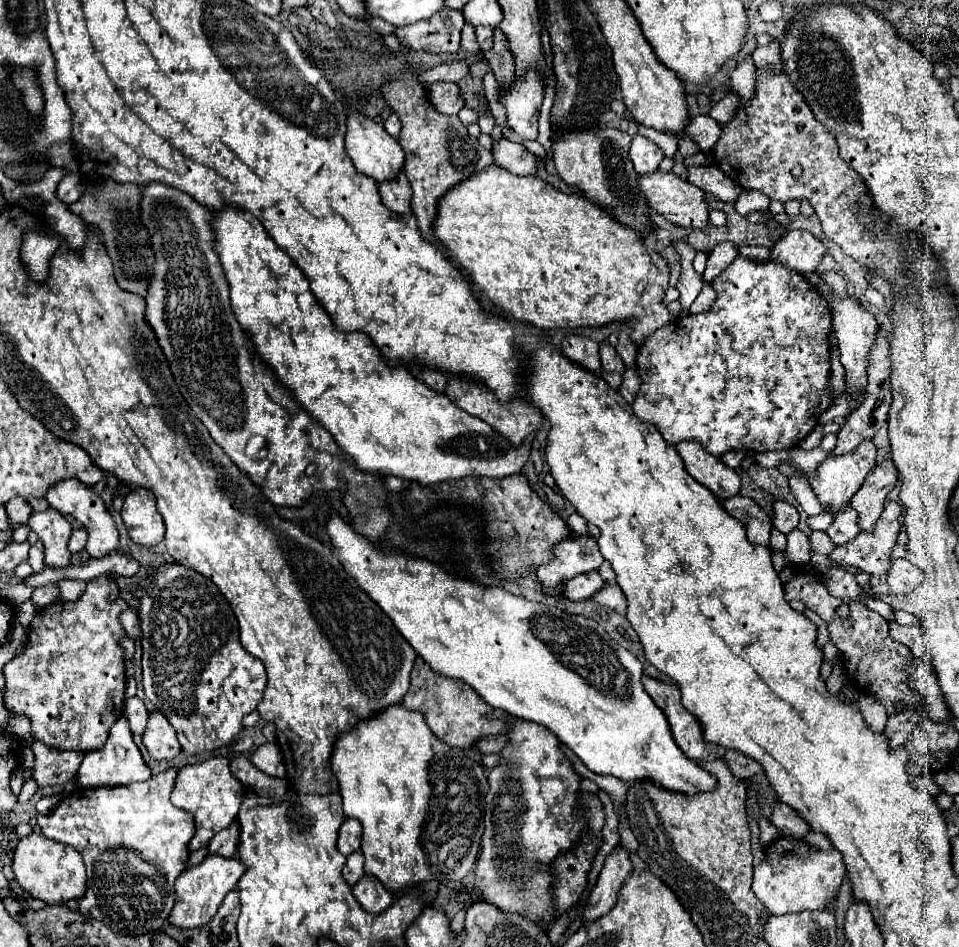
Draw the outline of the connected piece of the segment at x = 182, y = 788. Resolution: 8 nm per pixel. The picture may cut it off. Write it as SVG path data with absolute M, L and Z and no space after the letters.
M210 757L202 763L182 767L176 775L176 783L174 783L174 789L170 793L170 801L176 807L188 811L196 823L196 833L188 845L190 851L198 851L198 849L206 847L208 841L218 831L222 831L224 827L228 827L236 819L236 813L238 813L240 803L244 799L244 787L230 773L228 765L230 765L230 761L226 757Z

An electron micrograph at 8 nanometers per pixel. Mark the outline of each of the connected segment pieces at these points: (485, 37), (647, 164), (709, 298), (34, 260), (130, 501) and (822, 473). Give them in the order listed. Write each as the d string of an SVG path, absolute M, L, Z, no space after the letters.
M478 26L475 28L476 39L480 43L482 51L490 51L492 49L492 29L491 27Z
M640 133L632 139L632 145L630 145L630 159L634 163L634 169L640 173L640 175L648 175L648 173L654 173L658 169L658 165L662 163L664 159L664 153L662 149L652 143L650 139L642 137Z
M704 283L700 295L698 295L696 301L690 305L690 313L704 313L704 311L714 303L714 297L716 297L716 293L714 293L712 285L710 285L710 283Z
M40 233L26 235L26 241L22 243L22 259L26 259L26 267L32 269L36 281L46 279L46 269L56 247L58 241L50 241L50 237L42 237Z
M132 489L126 495L120 515L134 543L154 547L164 539L164 521L156 509L156 497L150 489Z
M864 439L854 451L840 455L840 457L832 457L832 459L820 463L818 471L810 477L810 481L812 481L814 493L818 495L820 503L824 505L824 511L836 515L844 505L850 503L850 497L858 491L858 487L864 483L864 479L874 471L876 453L878 453L878 447L874 445L874 439Z

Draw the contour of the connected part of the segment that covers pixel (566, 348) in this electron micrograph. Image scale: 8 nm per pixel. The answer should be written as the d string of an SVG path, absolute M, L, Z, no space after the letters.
M568 335L562 341L562 353L568 359L584 365L586 369L600 373L600 357L598 357L598 343L596 341L582 337L582 335Z

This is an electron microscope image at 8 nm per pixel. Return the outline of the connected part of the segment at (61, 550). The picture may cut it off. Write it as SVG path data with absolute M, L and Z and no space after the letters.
M48 507L46 511L34 511L28 519L28 527L44 541L44 563L46 567L70 565L70 551L66 543L72 533L72 525L58 509Z

